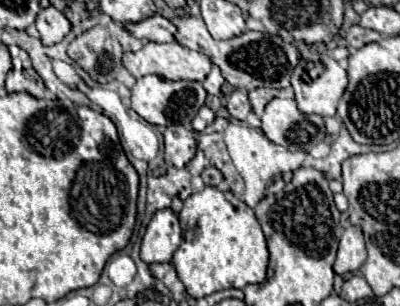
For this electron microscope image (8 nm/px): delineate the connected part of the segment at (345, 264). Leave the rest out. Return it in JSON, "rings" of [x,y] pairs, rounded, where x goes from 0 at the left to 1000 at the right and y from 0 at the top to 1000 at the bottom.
{"rings":[[[875,739],[855,758],[850,804],[845,804],[845,837],[835,863],[840,895],[875,895],[905,876],[915,850],[915,791],[900,739]]]}

